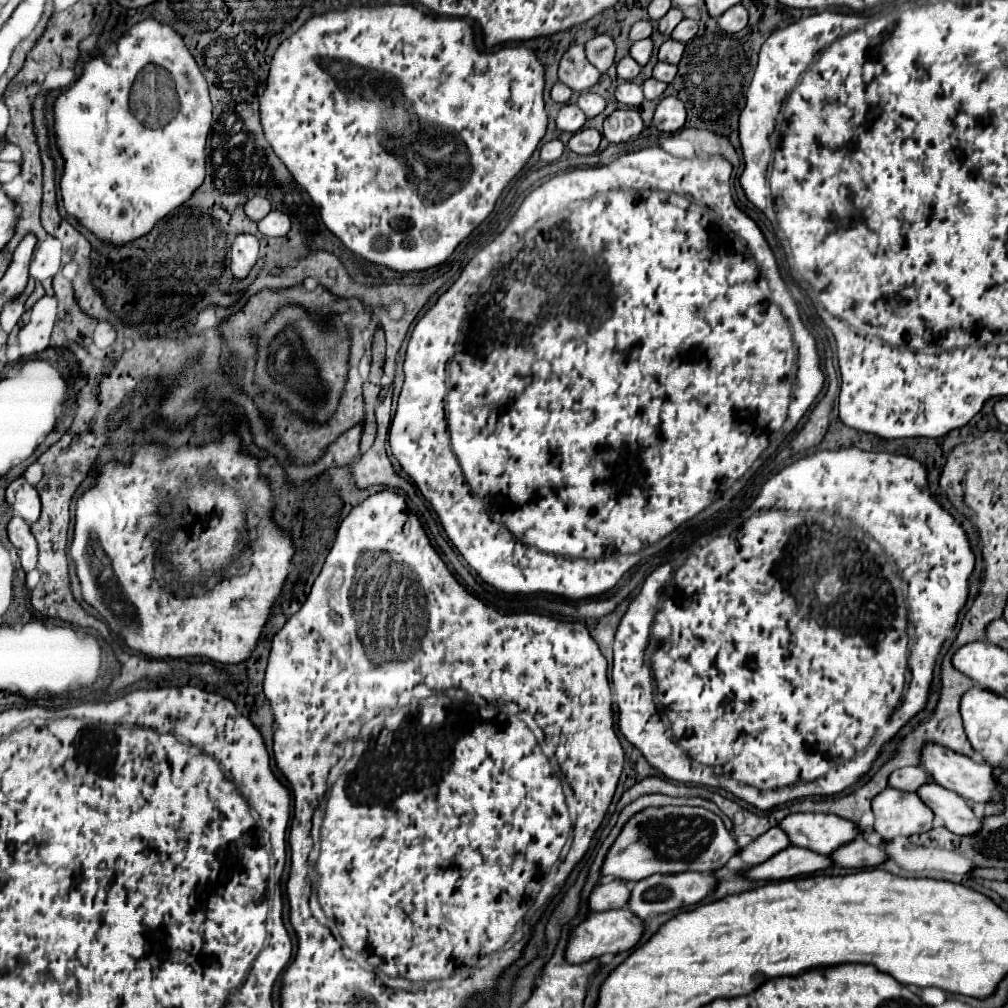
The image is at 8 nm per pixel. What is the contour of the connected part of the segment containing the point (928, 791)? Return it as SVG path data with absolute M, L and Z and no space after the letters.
M932 782L920 790L920 800L930 806L936 818L958 836L976 836L982 830L982 820L972 812L970 804L956 792L946 790Z

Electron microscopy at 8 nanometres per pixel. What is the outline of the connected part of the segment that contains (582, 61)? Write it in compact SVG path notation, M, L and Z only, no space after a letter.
M574 44L560 60L558 78L566 86L570 86L574 92L584 92L598 82L600 72L586 60L584 46Z

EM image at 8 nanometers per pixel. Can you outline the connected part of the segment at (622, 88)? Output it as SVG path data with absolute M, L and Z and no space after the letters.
M624 82L618 86L616 90L616 100L620 104L626 104L626 106L640 106L642 100L644 100L644 94L642 94L642 86L640 84L634 84L634 82Z

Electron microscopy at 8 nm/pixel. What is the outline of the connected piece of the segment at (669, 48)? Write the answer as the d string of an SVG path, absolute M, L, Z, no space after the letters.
M666 40L658 50L658 60L668 62L668 64L678 64L682 60L684 50L686 50L686 44L676 42L676 40Z

